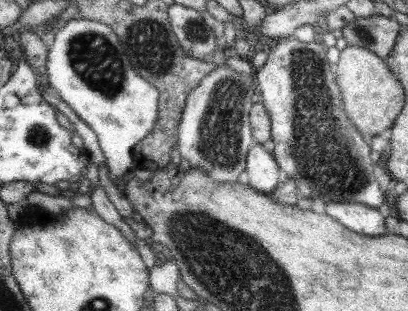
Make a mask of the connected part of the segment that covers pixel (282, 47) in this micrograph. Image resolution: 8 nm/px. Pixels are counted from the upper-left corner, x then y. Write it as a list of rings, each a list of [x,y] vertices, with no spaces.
[[[292,35],[279,38],[277,45],[266,50],[268,63],[254,74],[262,103],[272,121],[271,143],[275,143],[275,147],[270,150],[279,163],[279,170],[297,183],[297,195],[303,199],[321,199],[323,203],[361,203],[375,209],[381,207],[385,203],[385,195],[373,175],[375,167],[371,149],[343,111],[344,97],[341,96],[339,83],[335,83],[331,73],[323,44],[317,41],[301,43]]]

